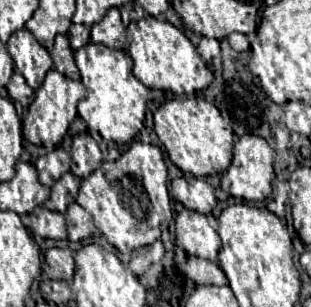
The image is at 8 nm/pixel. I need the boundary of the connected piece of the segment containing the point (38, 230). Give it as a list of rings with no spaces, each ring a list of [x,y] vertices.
[[[38,206],[32,214],[32,234],[52,240],[66,238],[66,218],[60,212],[52,212],[44,206]]]

